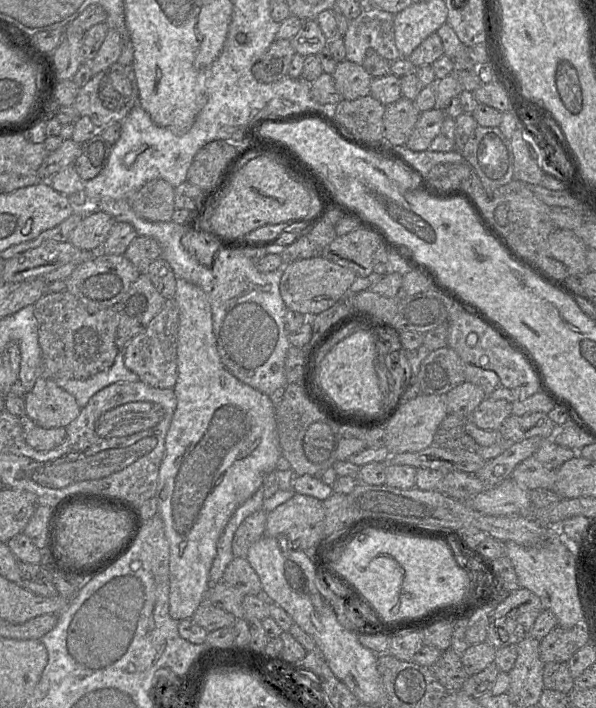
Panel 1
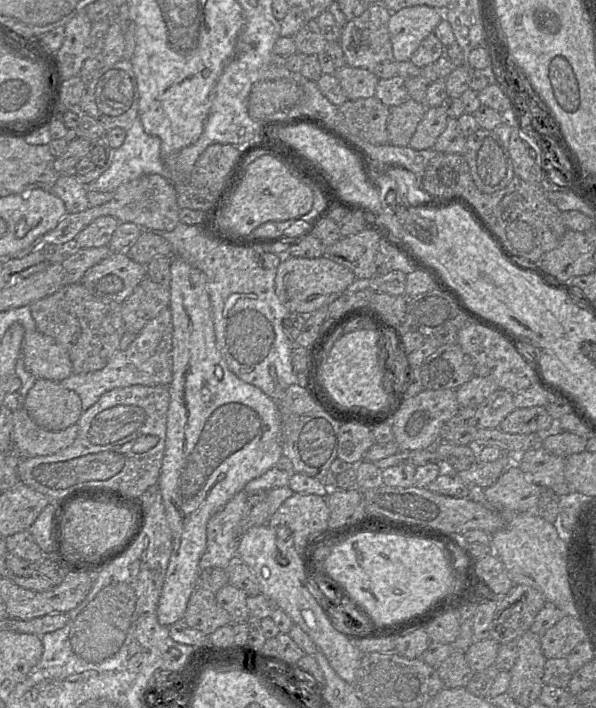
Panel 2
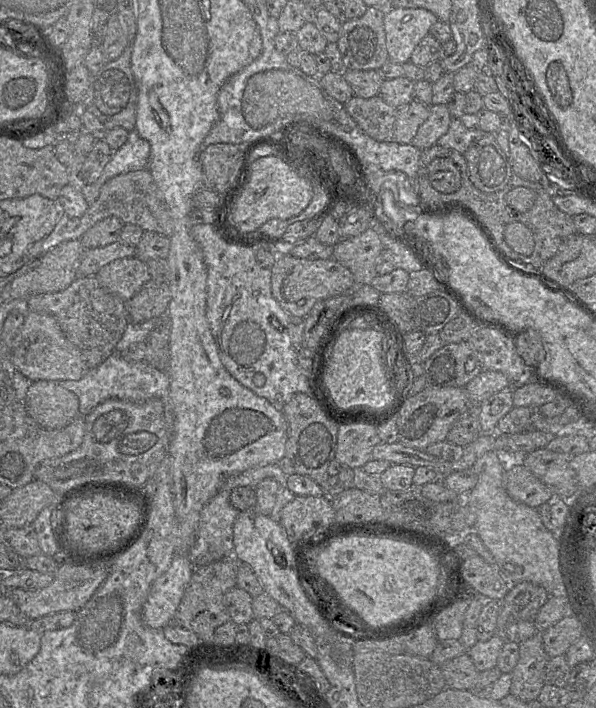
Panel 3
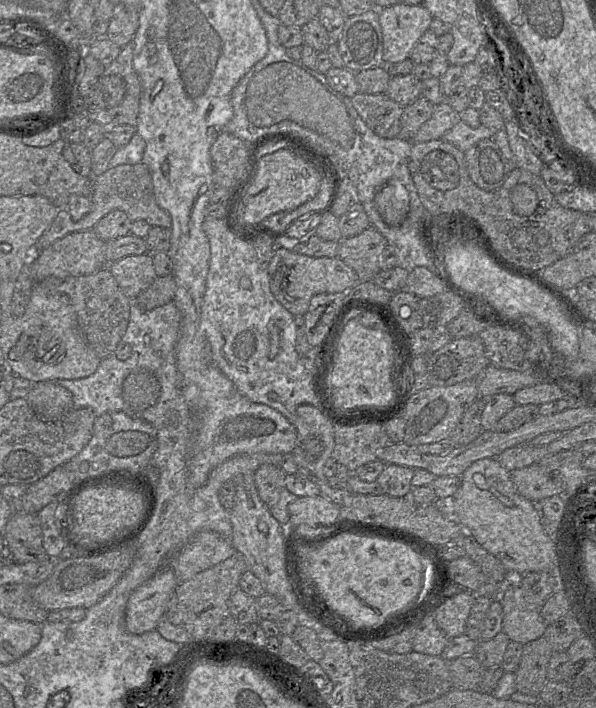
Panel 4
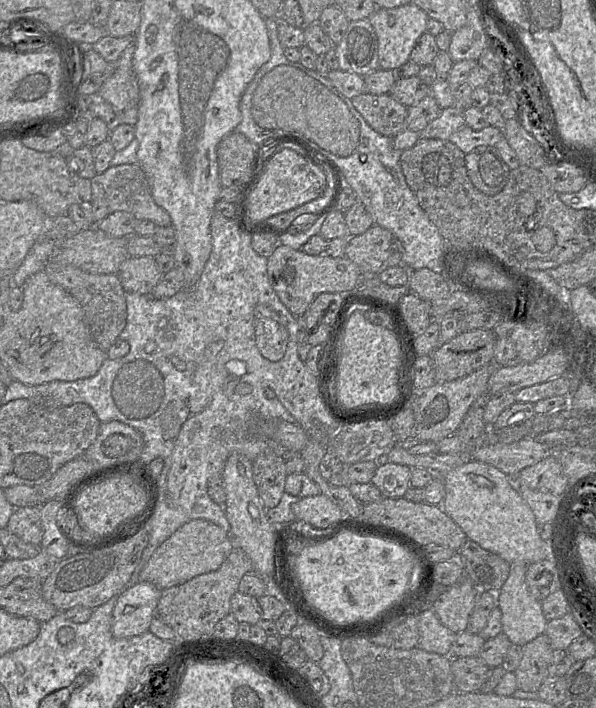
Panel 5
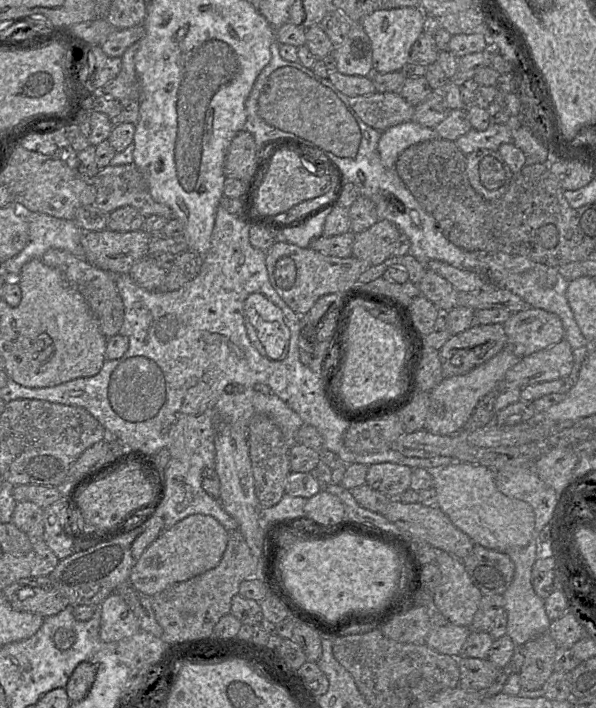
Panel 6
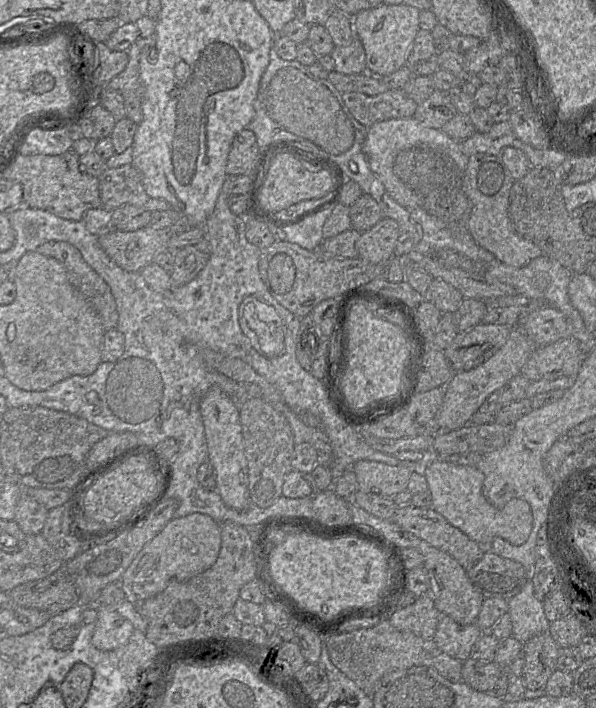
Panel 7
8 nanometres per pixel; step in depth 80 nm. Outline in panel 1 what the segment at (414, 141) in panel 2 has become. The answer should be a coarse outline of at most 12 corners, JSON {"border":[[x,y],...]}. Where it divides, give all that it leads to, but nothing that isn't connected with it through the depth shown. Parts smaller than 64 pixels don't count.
{"border":[[440,108],[422,112],[405,146],[428,150],[445,118]]}

